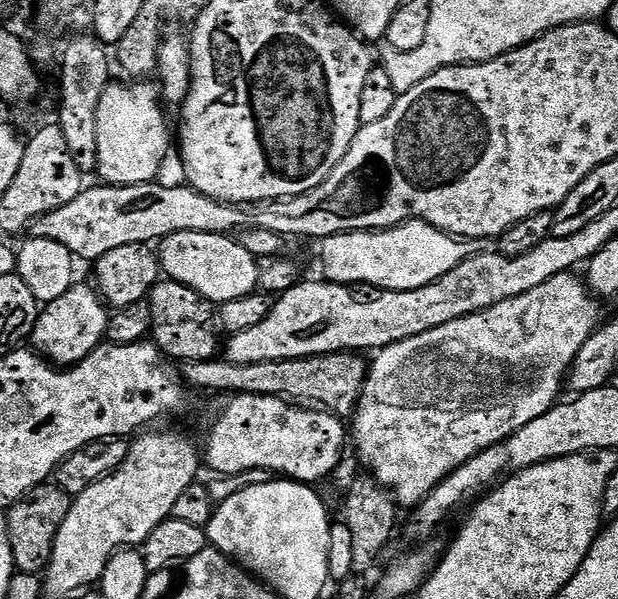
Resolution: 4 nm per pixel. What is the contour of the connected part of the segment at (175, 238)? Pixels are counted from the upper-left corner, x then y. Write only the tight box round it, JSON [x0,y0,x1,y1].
[159,231,261,303]

